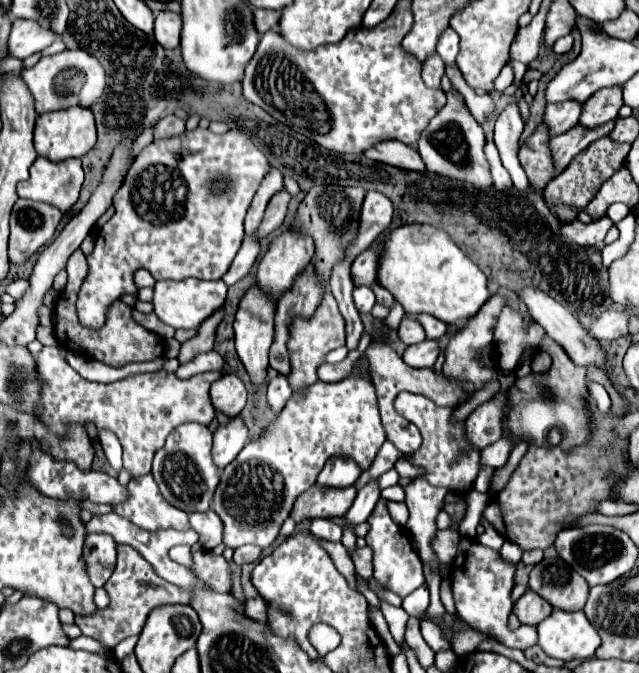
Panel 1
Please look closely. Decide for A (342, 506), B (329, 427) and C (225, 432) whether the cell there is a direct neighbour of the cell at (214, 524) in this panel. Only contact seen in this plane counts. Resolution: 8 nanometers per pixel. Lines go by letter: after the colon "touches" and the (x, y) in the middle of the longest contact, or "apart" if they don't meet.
A: apart
B: touches (221, 521)
C: apart

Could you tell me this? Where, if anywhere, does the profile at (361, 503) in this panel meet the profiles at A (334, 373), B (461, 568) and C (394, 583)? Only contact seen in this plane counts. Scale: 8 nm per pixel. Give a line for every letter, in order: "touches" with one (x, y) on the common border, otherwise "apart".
A: apart
B: apart
C: touches (372, 509)

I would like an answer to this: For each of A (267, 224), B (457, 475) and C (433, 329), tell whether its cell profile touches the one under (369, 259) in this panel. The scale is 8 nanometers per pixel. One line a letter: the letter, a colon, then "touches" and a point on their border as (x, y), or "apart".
A: apart
B: apart
C: apart

